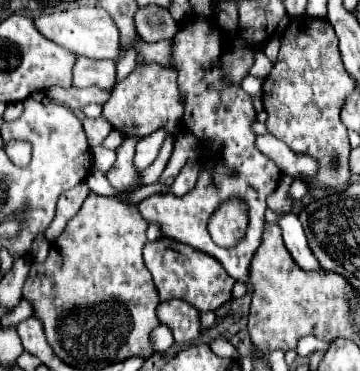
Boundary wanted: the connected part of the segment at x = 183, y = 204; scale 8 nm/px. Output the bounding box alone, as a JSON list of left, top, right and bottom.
[138,19,280,281]

